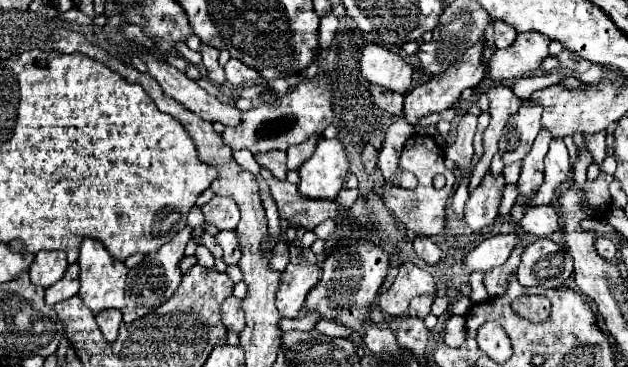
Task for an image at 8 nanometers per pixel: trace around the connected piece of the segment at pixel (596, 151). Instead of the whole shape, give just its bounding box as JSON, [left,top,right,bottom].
[585,131,607,163]

